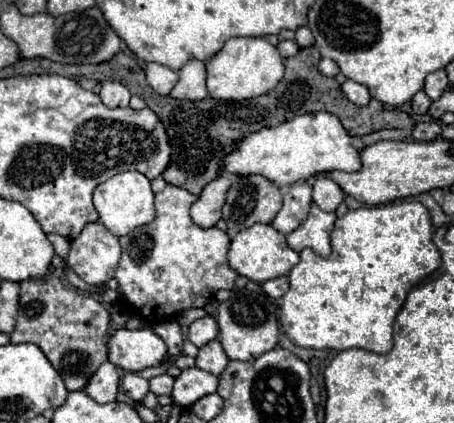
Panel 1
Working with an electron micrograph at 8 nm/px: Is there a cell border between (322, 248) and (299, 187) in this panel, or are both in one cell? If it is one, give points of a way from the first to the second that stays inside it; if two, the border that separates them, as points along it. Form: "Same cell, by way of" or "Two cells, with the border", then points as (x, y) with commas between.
Two cells, with the border (286, 235), (296, 230), (296, 228), (298, 228), (298, 226), (300, 226), (300, 224), (308, 217), (311, 205), (313, 203)

